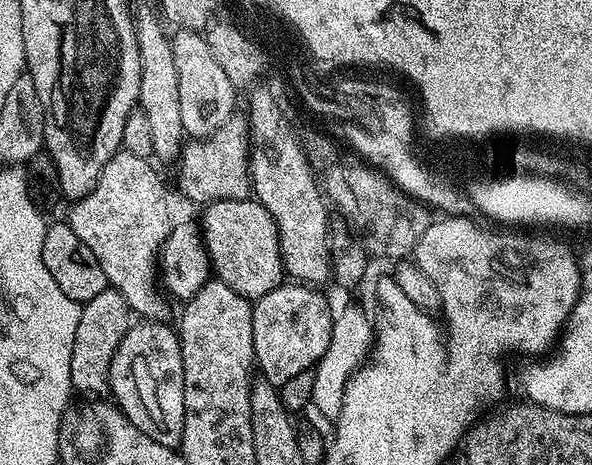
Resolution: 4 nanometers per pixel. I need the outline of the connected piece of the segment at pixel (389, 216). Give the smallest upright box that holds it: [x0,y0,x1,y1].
[321,164,433,263]

